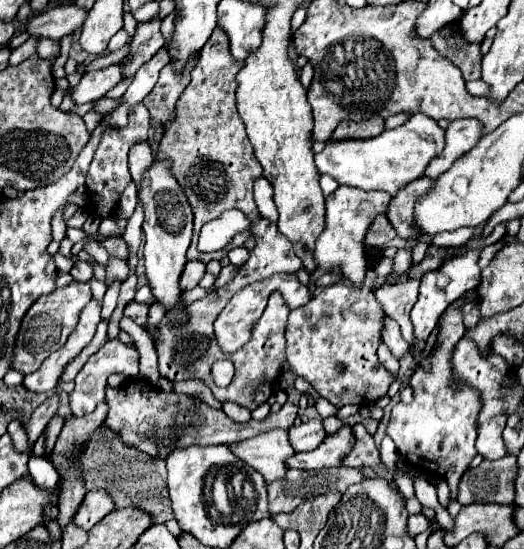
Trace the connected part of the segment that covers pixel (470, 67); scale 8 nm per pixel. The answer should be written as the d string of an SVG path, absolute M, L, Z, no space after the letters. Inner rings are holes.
M457 28L453 45L447 45L439 32L435 32L429 41L445 59L455 59L455 65L461 69L465 81L481 79L481 51L479 51L481 43L469 43L467 39L461 37L461 32Z

